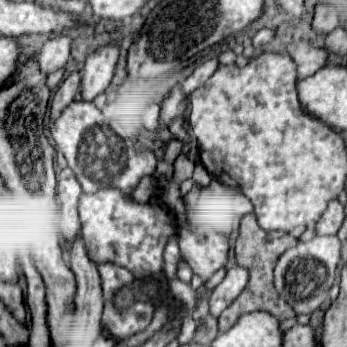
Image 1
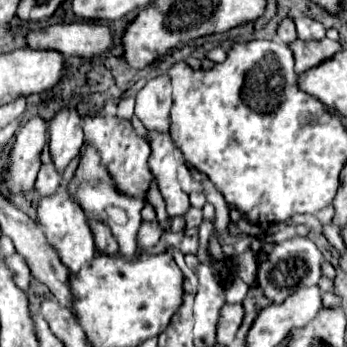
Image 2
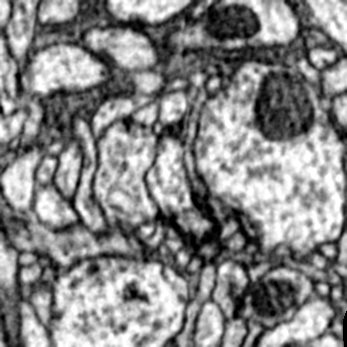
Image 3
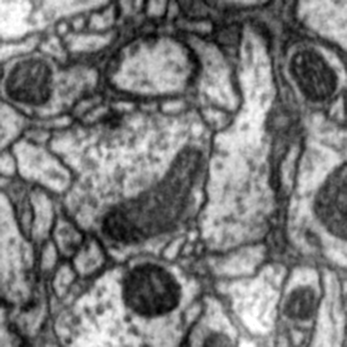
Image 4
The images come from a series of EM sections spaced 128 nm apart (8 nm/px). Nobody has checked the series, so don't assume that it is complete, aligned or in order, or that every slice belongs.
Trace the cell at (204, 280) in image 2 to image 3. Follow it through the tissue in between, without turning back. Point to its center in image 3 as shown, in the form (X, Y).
(209, 325)

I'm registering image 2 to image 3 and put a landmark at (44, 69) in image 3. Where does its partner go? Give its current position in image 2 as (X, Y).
(28, 71)

